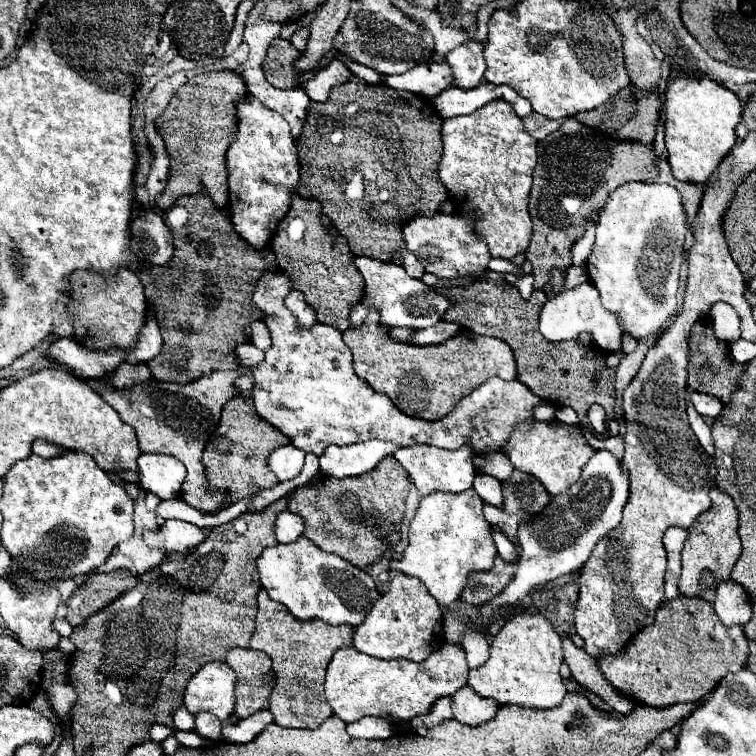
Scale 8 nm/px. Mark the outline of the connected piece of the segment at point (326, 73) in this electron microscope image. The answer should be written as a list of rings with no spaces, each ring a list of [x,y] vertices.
[[[332,57],[326,67],[318,69],[316,75],[312,75],[310,79],[306,79],[302,83],[302,89],[304,89],[304,93],[308,93],[308,97],[312,101],[326,101],[326,95],[330,93],[330,89],[334,85],[348,81],[348,77],[350,77],[348,67],[340,59]]]

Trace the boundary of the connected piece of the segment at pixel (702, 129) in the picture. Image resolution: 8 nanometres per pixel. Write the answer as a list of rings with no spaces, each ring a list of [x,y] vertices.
[[[672,75],[664,91],[666,119],[666,153],[672,175],[686,183],[704,183],[722,157],[736,145],[736,125],[742,119],[740,99],[708,77],[678,77]]]

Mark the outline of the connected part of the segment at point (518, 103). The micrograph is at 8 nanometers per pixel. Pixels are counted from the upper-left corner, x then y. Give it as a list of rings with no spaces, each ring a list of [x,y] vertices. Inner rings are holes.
[[[488,81],[480,83],[480,87],[472,89],[472,91],[460,91],[458,87],[446,89],[440,95],[434,97],[434,107],[438,109],[438,113],[448,119],[448,117],[458,117],[458,115],[466,115],[466,113],[474,113],[476,109],[484,107],[486,103],[494,101],[494,99],[504,99],[508,103],[512,103],[514,111],[520,117],[532,117],[532,105],[520,97],[512,87],[508,85],[490,85]]]

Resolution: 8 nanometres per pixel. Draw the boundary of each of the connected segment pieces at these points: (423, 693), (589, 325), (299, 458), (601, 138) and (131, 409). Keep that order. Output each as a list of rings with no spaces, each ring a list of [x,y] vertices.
[[[444,643],[420,663],[406,659],[384,661],[360,653],[354,645],[346,645],[334,653],[328,665],[324,693],[330,707],[344,723],[354,723],[370,715],[398,725],[402,721],[410,721],[412,717],[426,715],[438,699],[452,697],[460,687],[466,685],[466,677],[468,663],[460,645]]]
[[[582,283],[570,291],[558,293],[554,299],[548,299],[544,303],[542,313],[540,313],[540,333],[548,341],[552,341],[552,343],[570,341],[570,339],[576,339],[584,331],[590,331],[590,335],[594,337],[594,343],[600,349],[604,349],[604,351],[620,349],[622,335],[624,335],[624,331],[620,331],[620,319],[616,319],[616,315],[612,315],[612,311],[608,313],[602,307],[600,293],[596,291],[596,287],[592,283]]]
[[[284,445],[278,447],[272,455],[270,455],[270,469],[274,471],[274,475],[278,477],[278,481],[288,481],[300,475],[302,465],[304,465],[304,451],[296,449],[294,445]]]
[[[568,117],[558,131],[546,135],[538,143],[538,165],[534,169],[528,203],[532,239],[526,249],[526,259],[532,263],[534,289],[544,289],[550,283],[554,269],[562,273],[570,269],[570,249],[572,243],[584,235],[584,219],[588,219],[592,211],[600,213],[616,187],[626,181],[650,181],[656,175],[658,155],[654,145],[614,139],[574,117]]]
[[[240,367],[234,371],[214,371],[184,385],[148,379],[148,383],[140,383],[132,389],[116,389],[100,381],[98,393],[108,405],[112,405],[118,411],[120,419],[124,419],[124,423],[128,423],[136,431],[142,453],[164,453],[184,463],[186,479],[178,499],[186,501],[200,513],[218,513],[226,507],[226,493],[212,493],[208,489],[202,465],[202,451],[210,439],[210,431],[218,427],[222,405],[238,395],[234,381],[244,373],[250,373],[250,369]]]

